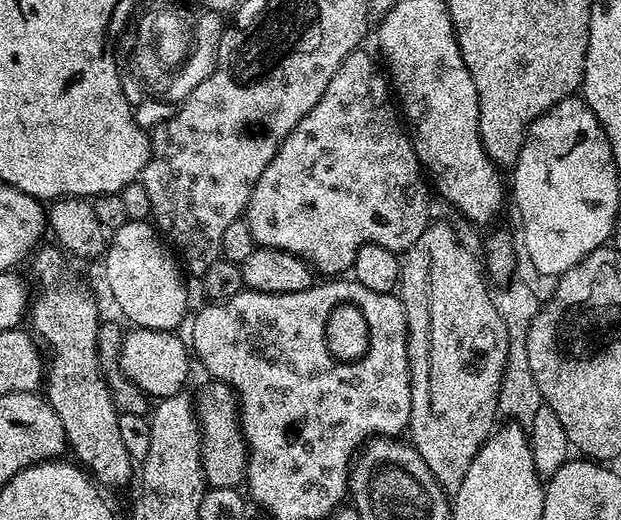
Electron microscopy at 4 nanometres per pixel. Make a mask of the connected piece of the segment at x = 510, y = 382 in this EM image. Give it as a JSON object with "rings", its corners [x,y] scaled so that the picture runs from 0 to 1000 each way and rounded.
{"rings":[[[820,548],[816,552],[818,565],[802,573],[805,606],[812,610],[818,640],[818,698],[808,723],[799,785],[810,802],[812,796],[818,802],[813,806],[850,823],[873,775],[873,767],[866,754],[866,738],[860,738],[860,715],[853,715],[853,692],[847,685],[847,654],[853,623],[863,602],[868,600],[873,581],[871,575],[863,575],[863,565],[853,552],[831,548]]]}

